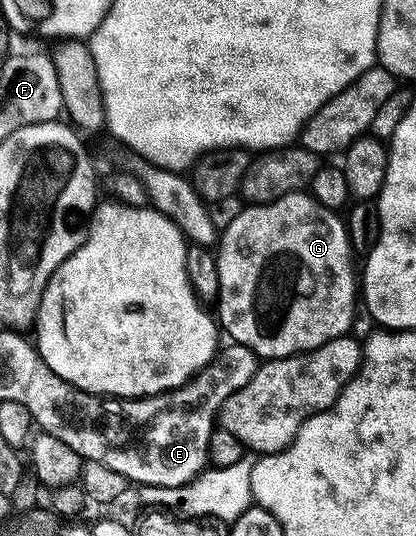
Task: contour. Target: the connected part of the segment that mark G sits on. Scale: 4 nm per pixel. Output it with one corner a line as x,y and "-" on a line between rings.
306,190
302,191
291,191
285,197
277,197
277,201
269,201
268,203
253,203
244,206
244,211
239,211
231,220
227,223
227,228
222,228
221,234
218,236
217,244
217,273
219,274
219,293
217,296
217,304
219,303
219,315
217,311
217,323
220,328
225,332
226,338
228,335
228,340
231,343
240,343
245,345
256,357
260,360
266,361
268,359
284,359
290,355
302,355
305,351
316,351
321,345
325,345
329,341
333,341
337,337
348,334
351,330
351,323
354,321
357,314
357,308
355,308
355,303
357,307
357,263
355,267
355,259
357,259
356,252
351,249
351,242
347,236
347,224
336,212
330,211
325,205
321,205
315,196
308,193

